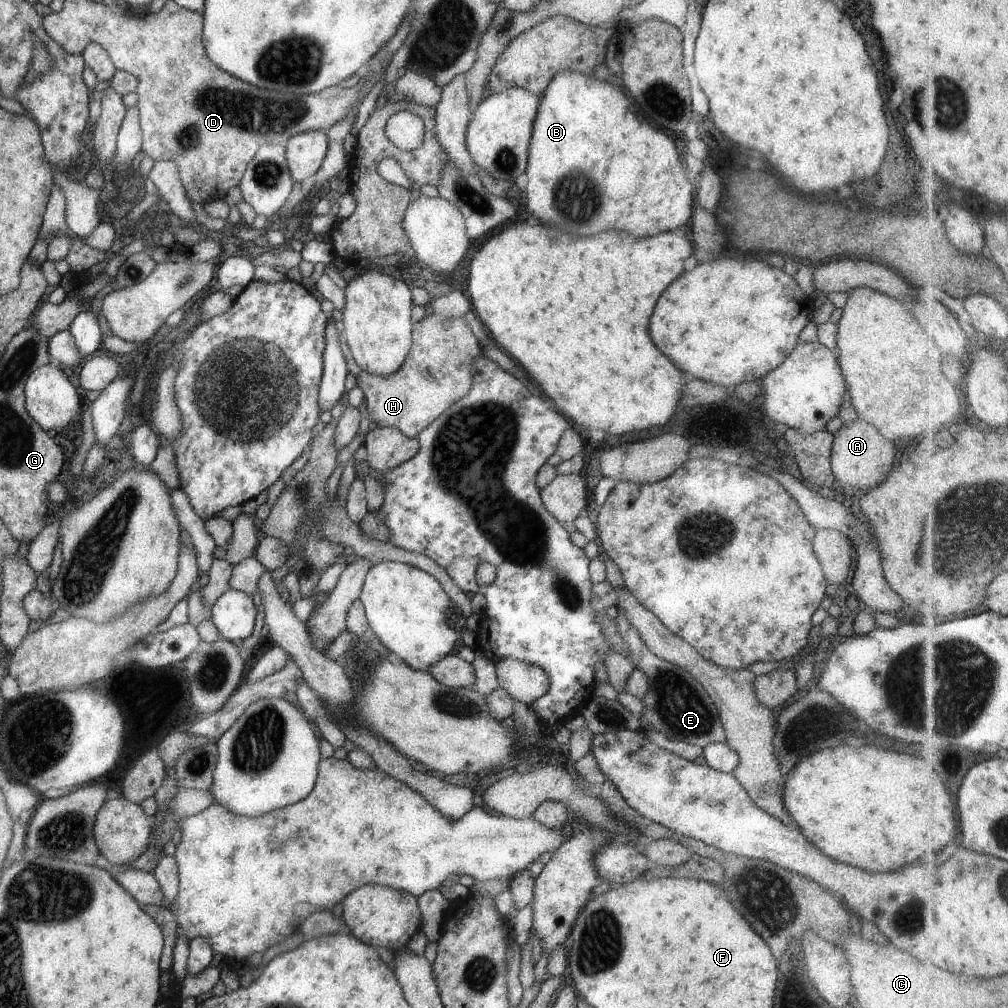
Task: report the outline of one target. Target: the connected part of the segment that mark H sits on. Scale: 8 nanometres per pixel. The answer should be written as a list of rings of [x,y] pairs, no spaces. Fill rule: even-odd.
[[[425,315],[412,324],[410,335],[409,352],[393,374],[383,378],[360,370],[355,380],[366,399],[370,422],[379,427],[395,427],[407,438],[416,437],[445,408],[469,392],[473,358],[483,357],[482,346],[469,330],[464,316]]]

